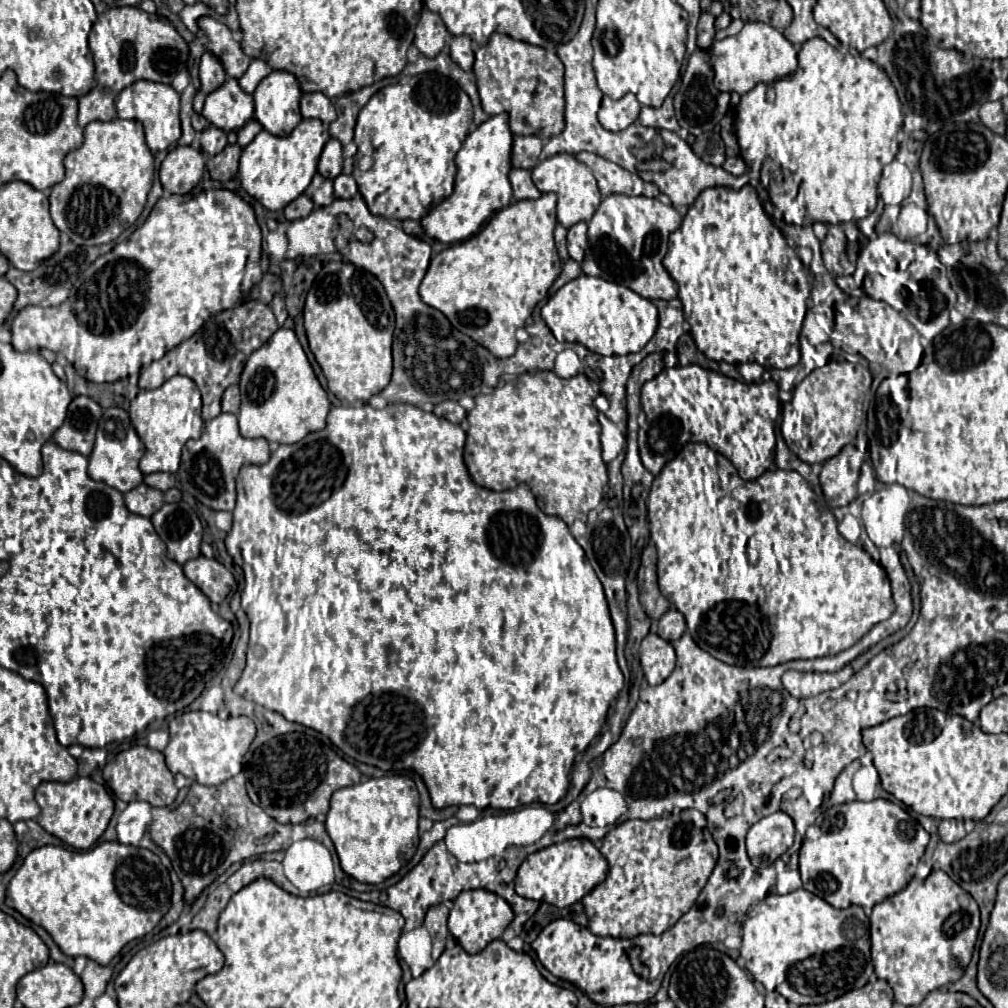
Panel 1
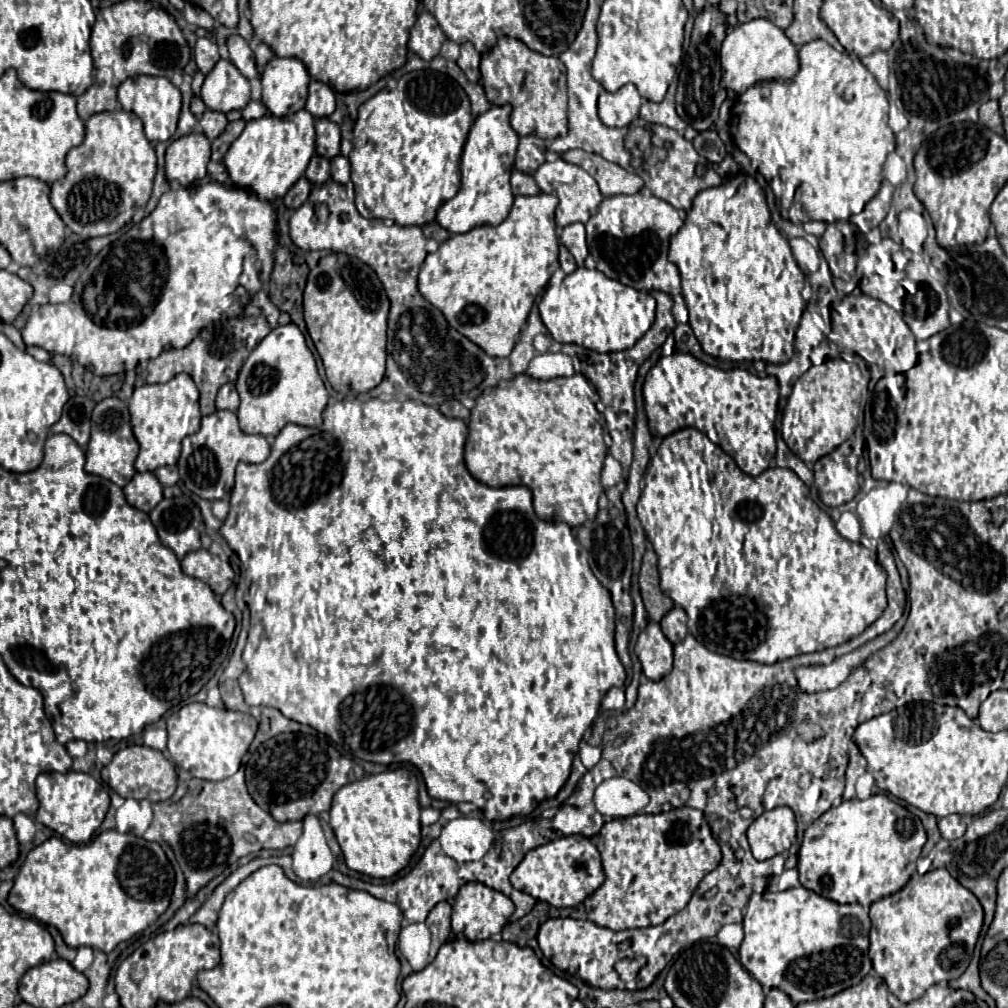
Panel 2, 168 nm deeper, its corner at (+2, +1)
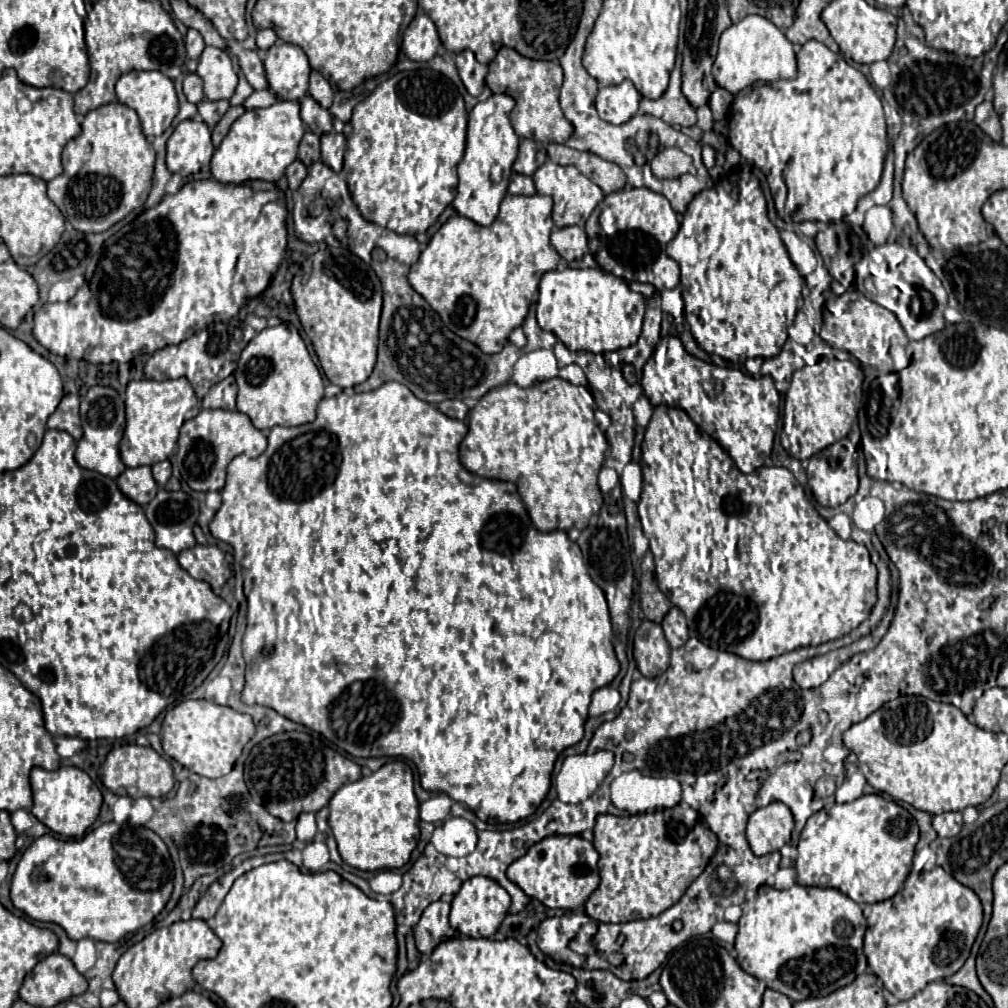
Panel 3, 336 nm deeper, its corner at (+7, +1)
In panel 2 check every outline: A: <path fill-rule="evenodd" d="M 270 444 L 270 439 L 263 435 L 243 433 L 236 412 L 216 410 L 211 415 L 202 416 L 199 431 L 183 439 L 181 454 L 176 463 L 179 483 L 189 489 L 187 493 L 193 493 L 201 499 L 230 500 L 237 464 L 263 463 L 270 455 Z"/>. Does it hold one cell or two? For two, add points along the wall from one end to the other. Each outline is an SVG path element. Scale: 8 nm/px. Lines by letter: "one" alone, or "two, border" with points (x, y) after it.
A: one

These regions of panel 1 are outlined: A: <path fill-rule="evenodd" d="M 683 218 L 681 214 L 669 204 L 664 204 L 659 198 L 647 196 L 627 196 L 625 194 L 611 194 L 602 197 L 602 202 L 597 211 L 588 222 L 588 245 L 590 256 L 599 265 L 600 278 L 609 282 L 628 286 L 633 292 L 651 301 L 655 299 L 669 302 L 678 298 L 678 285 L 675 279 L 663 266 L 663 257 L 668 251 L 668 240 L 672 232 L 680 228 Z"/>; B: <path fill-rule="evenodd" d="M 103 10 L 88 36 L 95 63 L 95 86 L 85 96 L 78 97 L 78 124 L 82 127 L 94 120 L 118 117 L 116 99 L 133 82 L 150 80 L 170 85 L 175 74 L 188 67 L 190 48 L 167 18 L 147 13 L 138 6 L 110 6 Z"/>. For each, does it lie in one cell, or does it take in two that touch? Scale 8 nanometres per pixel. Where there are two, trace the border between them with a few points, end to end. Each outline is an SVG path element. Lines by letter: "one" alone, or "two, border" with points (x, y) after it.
A: one
B: one

